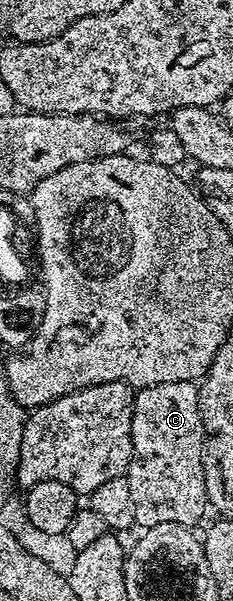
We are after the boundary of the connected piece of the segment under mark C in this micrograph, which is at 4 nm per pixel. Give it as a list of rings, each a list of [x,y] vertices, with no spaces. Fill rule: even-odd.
[[[166,381],[162,385],[141,387],[132,401],[132,460],[128,466],[130,501],[134,504],[135,526],[182,525],[195,528],[209,510],[204,480],[204,426],[198,409],[200,392],[195,382]]]

